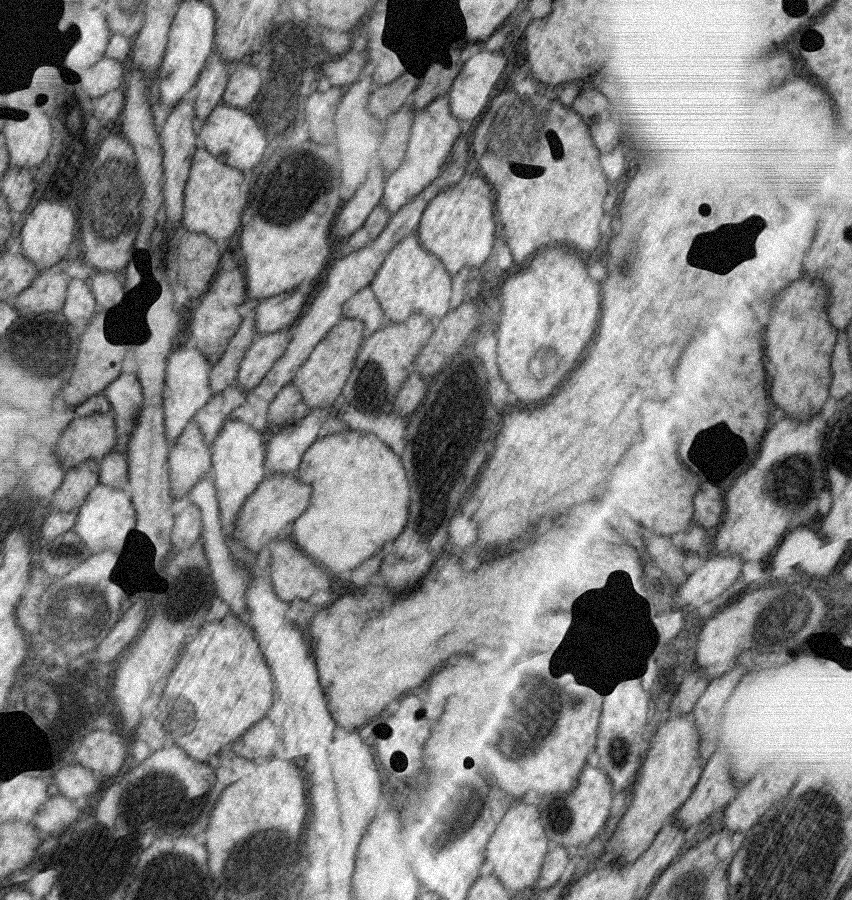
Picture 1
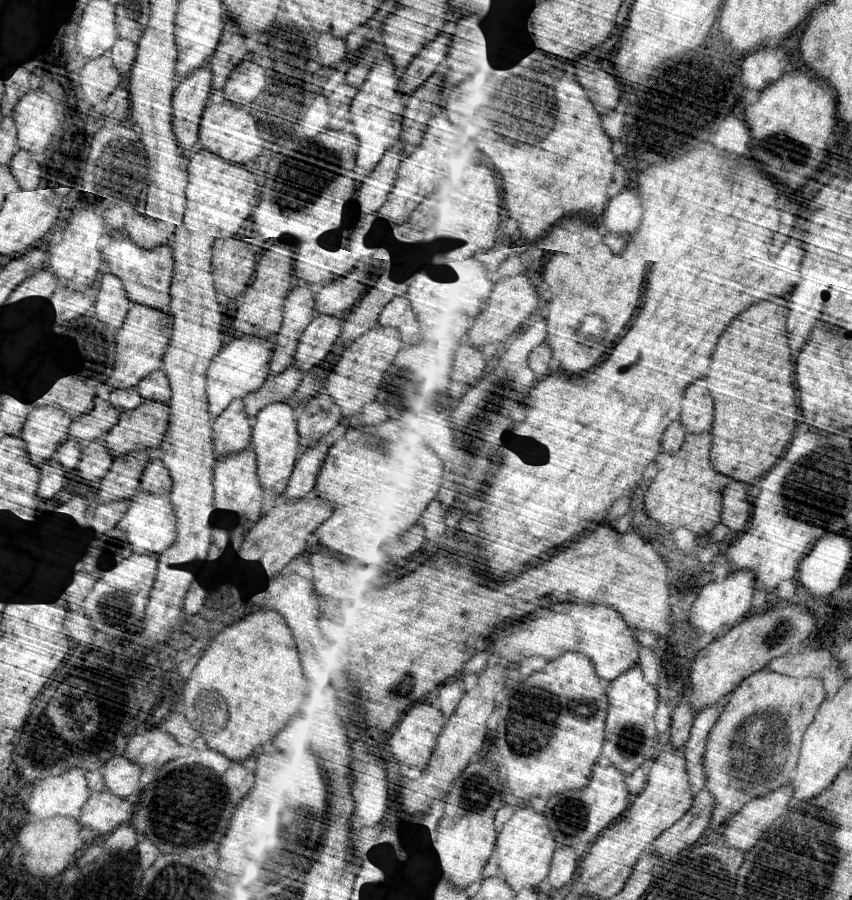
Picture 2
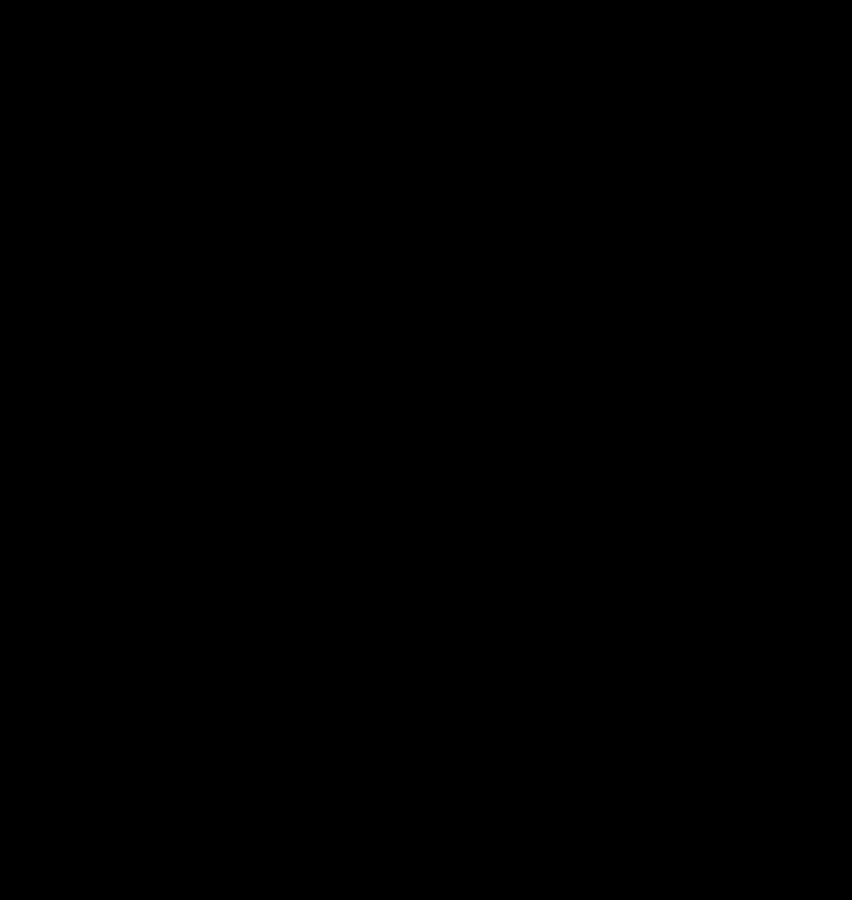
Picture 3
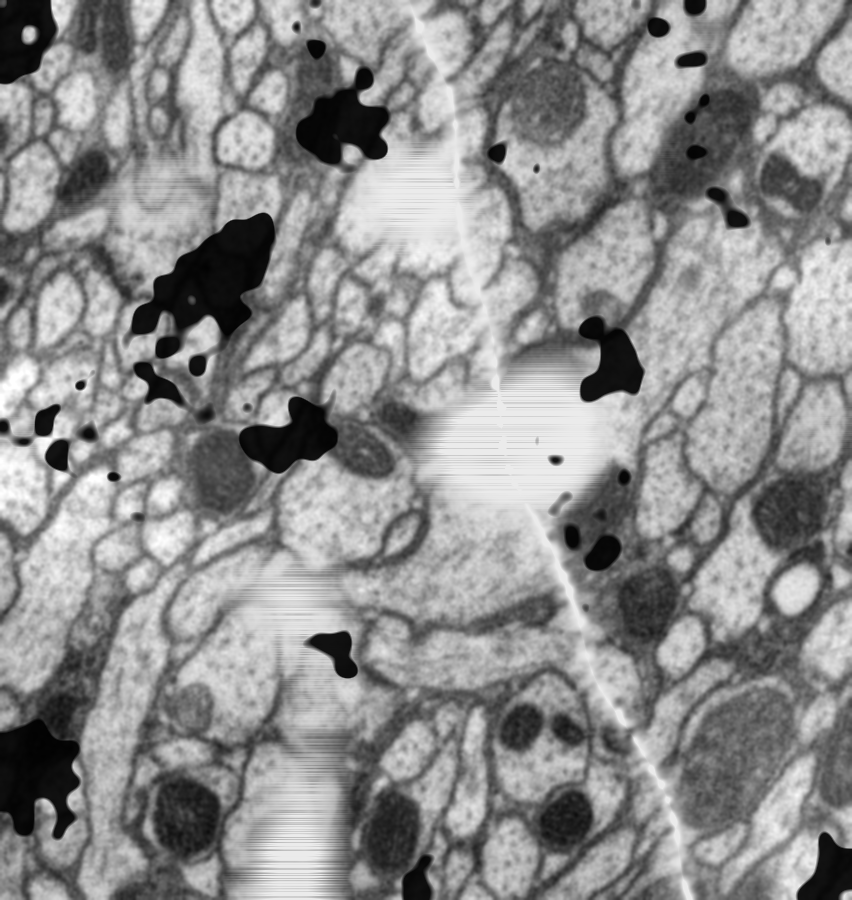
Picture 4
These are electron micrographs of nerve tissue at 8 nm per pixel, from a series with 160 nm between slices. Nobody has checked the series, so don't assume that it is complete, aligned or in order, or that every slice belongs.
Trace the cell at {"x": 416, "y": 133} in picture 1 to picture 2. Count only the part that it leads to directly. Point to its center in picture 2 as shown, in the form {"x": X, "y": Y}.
{"x": 420, "y": 173}

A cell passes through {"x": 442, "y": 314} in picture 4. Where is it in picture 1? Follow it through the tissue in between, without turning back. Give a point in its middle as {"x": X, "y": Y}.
{"x": 411, "y": 280}

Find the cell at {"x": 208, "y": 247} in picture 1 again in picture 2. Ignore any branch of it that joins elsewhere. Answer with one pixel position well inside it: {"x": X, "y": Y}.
{"x": 234, "y": 263}

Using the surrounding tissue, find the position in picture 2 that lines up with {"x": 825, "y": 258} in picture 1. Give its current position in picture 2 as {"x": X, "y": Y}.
{"x": 820, "y": 250}

